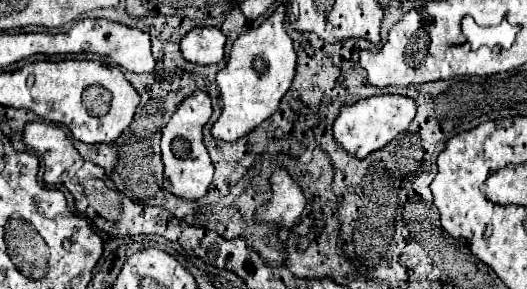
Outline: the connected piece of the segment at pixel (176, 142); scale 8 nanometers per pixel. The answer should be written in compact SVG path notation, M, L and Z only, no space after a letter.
M194 91L188 95L168 121L168 125L162 129L162 163L164 163L164 177L168 181L168 191L176 197L196 201L206 195L208 185L212 183L214 165L210 161L208 149L202 141L202 129L212 117L212 105L210 97L204 91Z

